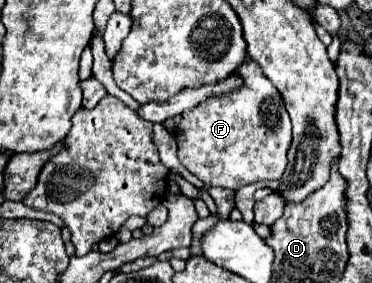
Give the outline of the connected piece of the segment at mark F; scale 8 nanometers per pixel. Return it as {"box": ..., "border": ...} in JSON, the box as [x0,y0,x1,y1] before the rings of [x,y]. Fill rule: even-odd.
{"box":[175,60,291,190],"border":[[[245,60],[235,74],[243,78],[241,88],[229,94],[209,96],[205,102],[187,110],[175,132],[179,162],[205,184],[231,190],[259,180],[281,178],[291,144],[289,114],[281,94],[261,72],[261,66]]]}

